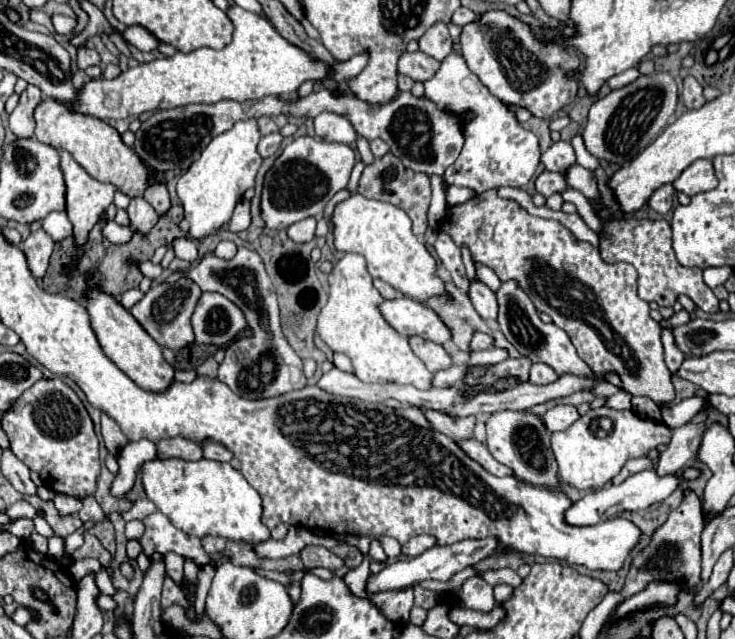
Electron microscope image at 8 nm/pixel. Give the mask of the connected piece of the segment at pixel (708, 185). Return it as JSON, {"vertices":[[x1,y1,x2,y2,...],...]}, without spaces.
{"vertices":[[697,160,689,168,681,172,681,176,673,182,677,192,683,192,687,196,695,196,699,192,713,190,717,186,715,170,711,160]]}

